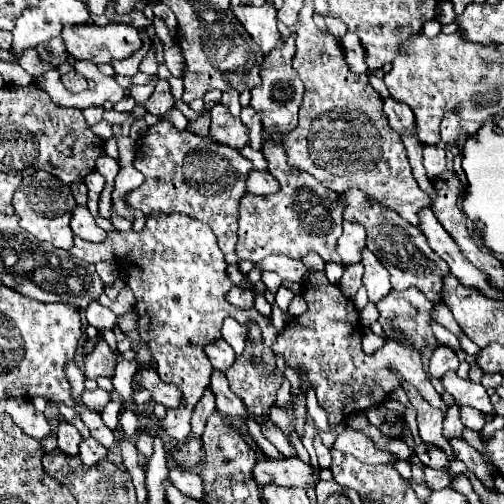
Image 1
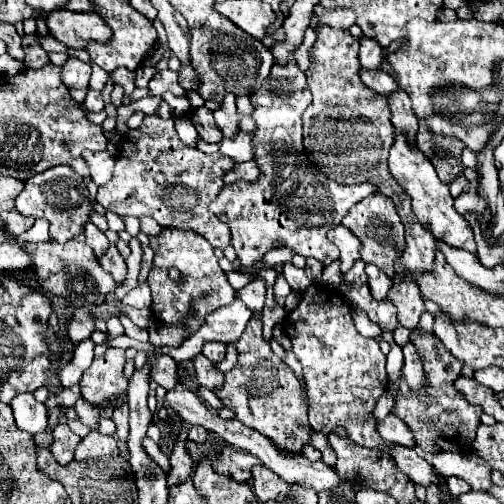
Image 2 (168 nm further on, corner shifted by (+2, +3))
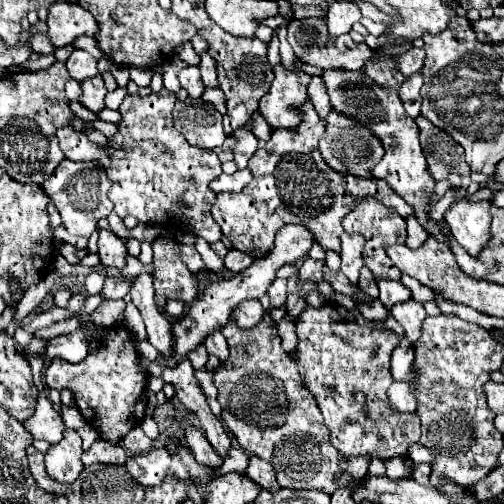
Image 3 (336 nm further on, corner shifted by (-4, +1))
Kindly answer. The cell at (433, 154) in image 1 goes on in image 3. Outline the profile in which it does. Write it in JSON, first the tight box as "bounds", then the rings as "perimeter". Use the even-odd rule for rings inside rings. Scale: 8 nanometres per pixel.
{"bounds":[416,116,470,180],"perimeter":[[[418,116],[416,124],[420,126],[420,142],[424,146],[424,156],[428,158],[428,170],[436,180],[446,180],[448,172],[464,176],[470,174],[470,166],[466,164],[462,154],[454,148],[456,144],[452,142],[450,134],[446,134],[442,128],[436,128],[424,116]]]}

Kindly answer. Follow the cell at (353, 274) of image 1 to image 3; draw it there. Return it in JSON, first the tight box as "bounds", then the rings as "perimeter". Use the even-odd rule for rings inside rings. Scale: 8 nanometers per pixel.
{"bounds":[358,266,378,298],"perimeter":[[[364,266],[360,272],[360,280],[358,280],[358,288],[370,296],[370,298],[378,298],[378,286],[376,286],[376,278],[372,276],[372,272]]]}

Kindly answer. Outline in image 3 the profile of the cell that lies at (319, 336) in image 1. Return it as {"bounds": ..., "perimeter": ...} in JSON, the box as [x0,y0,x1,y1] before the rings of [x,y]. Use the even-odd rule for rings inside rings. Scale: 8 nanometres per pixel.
{"bounds":[294,304,420,460],"perimeter":[[[306,304],[304,312],[296,316],[296,332],[298,346],[294,352],[294,362],[298,372],[306,384],[306,388],[314,394],[318,408],[324,414],[324,422],[330,430],[330,440],[338,448],[338,452],[346,456],[372,454],[374,458],[386,460],[394,456],[402,456],[408,452],[408,446],[420,440],[420,418],[416,416],[416,426],[410,426],[410,416],[402,416],[392,412],[388,404],[388,386],[392,384],[390,372],[390,356],[398,346],[398,336],[392,330],[380,330],[370,326],[358,326],[354,322],[344,322],[332,304],[322,304],[314,308]]]}

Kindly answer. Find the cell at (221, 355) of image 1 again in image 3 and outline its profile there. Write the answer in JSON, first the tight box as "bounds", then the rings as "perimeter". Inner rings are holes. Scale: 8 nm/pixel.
{"bounds":[204,332,228,360],"perimeter":[[[212,332],[206,340],[204,340],[204,346],[210,354],[218,356],[220,360],[226,360],[228,358],[228,344],[226,344],[226,338],[222,336],[222,332]]]}

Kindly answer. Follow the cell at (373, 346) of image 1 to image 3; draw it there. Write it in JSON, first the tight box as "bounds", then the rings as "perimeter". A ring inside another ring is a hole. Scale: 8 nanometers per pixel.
{"bounds":[392,338,414,380],"perimeter":[[[402,338],[392,354],[392,376],[396,380],[414,380],[414,344]]]}

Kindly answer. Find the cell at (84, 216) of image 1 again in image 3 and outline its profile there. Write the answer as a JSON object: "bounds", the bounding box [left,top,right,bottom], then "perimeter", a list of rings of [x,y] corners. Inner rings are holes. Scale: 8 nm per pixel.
{"bounds":[98,230,126,268],"perimeter":[[[100,230],[100,240],[98,240],[98,254],[102,264],[114,266],[114,268],[124,268],[126,266],[126,246],[124,240],[110,230]]]}

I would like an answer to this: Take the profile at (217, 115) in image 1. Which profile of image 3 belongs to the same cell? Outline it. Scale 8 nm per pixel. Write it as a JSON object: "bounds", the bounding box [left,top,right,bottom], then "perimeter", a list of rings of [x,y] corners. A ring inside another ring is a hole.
{"bounds":[174,100,226,148],"perimeter":[[[178,100],[174,106],[174,126],[184,134],[188,144],[196,148],[220,148],[226,140],[222,116],[212,108],[206,110],[204,100]]]}

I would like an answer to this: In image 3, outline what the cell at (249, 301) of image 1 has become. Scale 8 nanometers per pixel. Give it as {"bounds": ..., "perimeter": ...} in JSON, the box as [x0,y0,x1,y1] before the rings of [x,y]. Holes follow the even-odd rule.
{"bounds":[268,278,288,306],"perimeter":[[[276,278],[274,282],[272,282],[272,286],[268,288],[268,296],[270,296],[270,304],[272,306],[286,306],[286,298],[288,298],[288,294],[286,294],[286,280],[280,280],[280,278]]]}

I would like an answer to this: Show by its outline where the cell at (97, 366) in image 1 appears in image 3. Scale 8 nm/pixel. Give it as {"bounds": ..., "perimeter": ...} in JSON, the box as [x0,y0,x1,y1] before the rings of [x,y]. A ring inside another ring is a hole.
{"bounds":[44,322,148,444],"perimeter":[[[124,322],[110,326],[100,340],[100,346],[90,352],[80,364],[70,364],[62,358],[54,358],[44,372],[48,388],[68,388],[74,394],[76,406],[84,420],[94,426],[102,440],[118,444],[134,426],[138,426],[148,406],[148,374],[140,370],[140,356],[136,350],[134,334]]]}

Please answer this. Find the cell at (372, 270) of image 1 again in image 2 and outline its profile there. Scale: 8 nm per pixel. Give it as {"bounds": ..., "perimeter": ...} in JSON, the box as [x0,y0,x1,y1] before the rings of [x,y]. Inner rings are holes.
{"bounds":[366,264,392,300],"perimeter":[[[366,264],[366,274],[368,274],[368,286],[372,290],[372,296],[376,300],[382,300],[386,298],[390,286],[392,286],[392,280],[374,264]]]}

